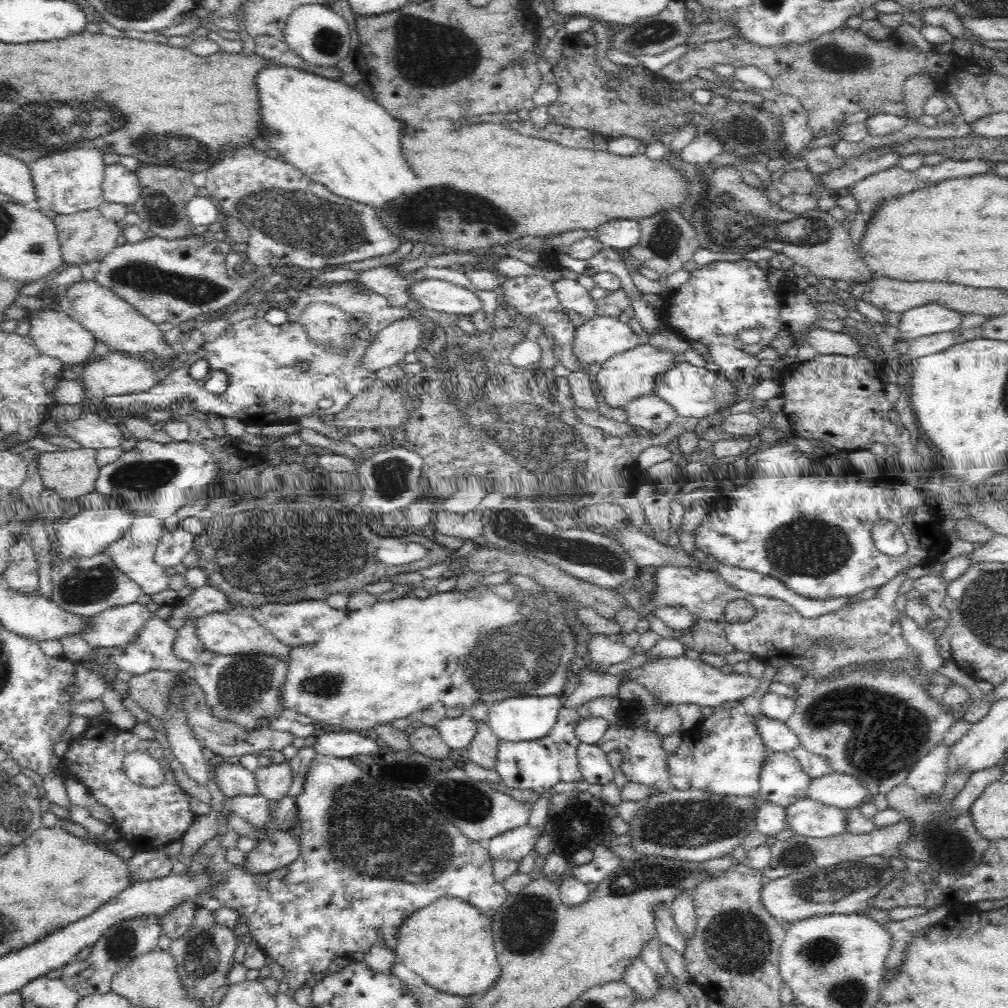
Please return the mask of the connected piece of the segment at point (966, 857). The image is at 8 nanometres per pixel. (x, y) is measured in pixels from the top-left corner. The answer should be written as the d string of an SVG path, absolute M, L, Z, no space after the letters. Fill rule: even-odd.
M966 771L951 773L938 794L927 797L918 796L905 782L887 792L889 807L900 812L902 819L910 825L908 838L898 848L903 858L926 862L938 874L945 872L956 878L966 876L980 864L982 854L990 846L990 840L982 838L969 812L950 817L946 811L954 798L962 792L970 776L972 773Z

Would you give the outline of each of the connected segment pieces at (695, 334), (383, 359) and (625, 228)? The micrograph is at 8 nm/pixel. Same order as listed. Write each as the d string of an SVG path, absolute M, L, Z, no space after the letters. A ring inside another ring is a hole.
M746 259L714 261L691 271L688 282L664 297L658 314L666 328L678 332L690 342L703 342L707 346L728 345L755 356L770 346L780 330L788 329L780 321L779 315L785 299L782 289L781 286L771 286L768 283L766 271L762 271L757 262ZM751 328L760 332L761 339L758 343L744 344L738 337L738 332Z
M402 317L377 332L362 356L362 367L378 372L397 365L408 352L414 352L422 344L424 326L414 317Z
M612 220L602 224L597 230L597 238L605 248L615 249L619 253L640 240L640 226L636 220Z

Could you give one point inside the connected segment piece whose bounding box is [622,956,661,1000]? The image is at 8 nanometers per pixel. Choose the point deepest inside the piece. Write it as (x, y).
(638, 976)

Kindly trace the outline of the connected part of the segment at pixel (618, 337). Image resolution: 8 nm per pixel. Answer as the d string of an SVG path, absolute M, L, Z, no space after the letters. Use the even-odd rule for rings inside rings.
M598 315L574 332L574 355L578 363L602 364L611 356L638 346L640 337L617 316Z

